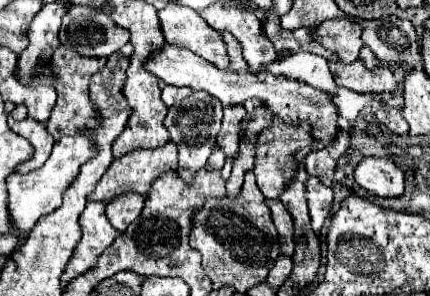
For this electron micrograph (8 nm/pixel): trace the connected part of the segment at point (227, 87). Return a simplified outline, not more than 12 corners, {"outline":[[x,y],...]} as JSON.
{"outline":[[166,43],[144,65],[166,85],[224,107],[262,99],[286,123],[330,145],[332,95],[286,75],[220,71]]}

